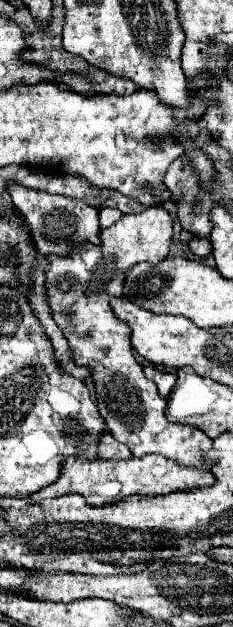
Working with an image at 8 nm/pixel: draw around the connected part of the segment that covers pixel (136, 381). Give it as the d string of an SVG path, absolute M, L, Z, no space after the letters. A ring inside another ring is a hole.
M150 207L138 215L124 215L124 219L116 225L102 229L102 243L98 247L82 245L84 249L80 249L78 245L64 257L48 255L50 269L46 271L46 295L48 305L52 307L52 319L68 339L74 362L88 367L92 373L98 395L98 411L114 439L128 445L134 457L160 453L176 459L178 463L188 459L190 465L198 465L202 451L212 447L212 439L192 425L170 423L166 419L166 399L160 397L156 385L144 377L142 365L134 359L130 347L128 325L120 323L112 315L110 307L110 297L122 295L122 283L128 267L134 267L140 261L152 261L152 265L156 265L169 254L173 224L173 218L164 211L164 207ZM90 249L96 253L96 259L86 263L84 251Z

